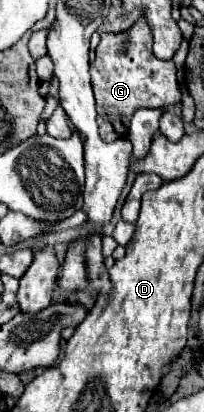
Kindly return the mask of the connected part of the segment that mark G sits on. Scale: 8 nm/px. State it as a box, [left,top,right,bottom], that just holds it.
[90,17,180,141]

